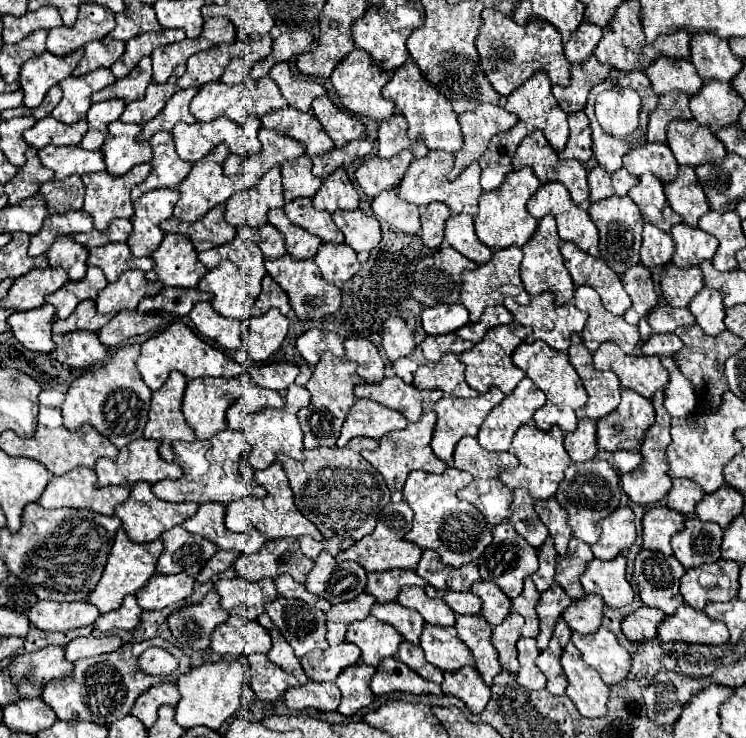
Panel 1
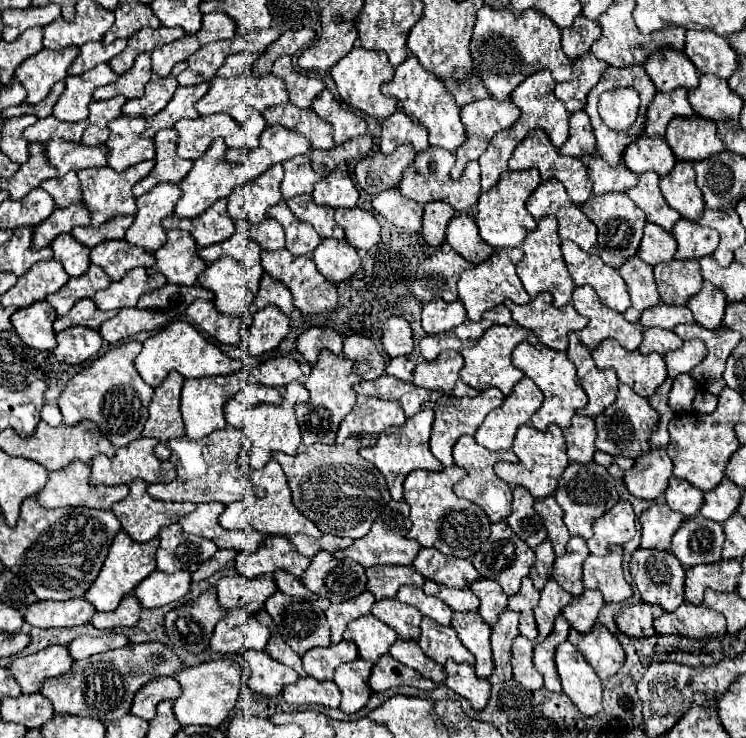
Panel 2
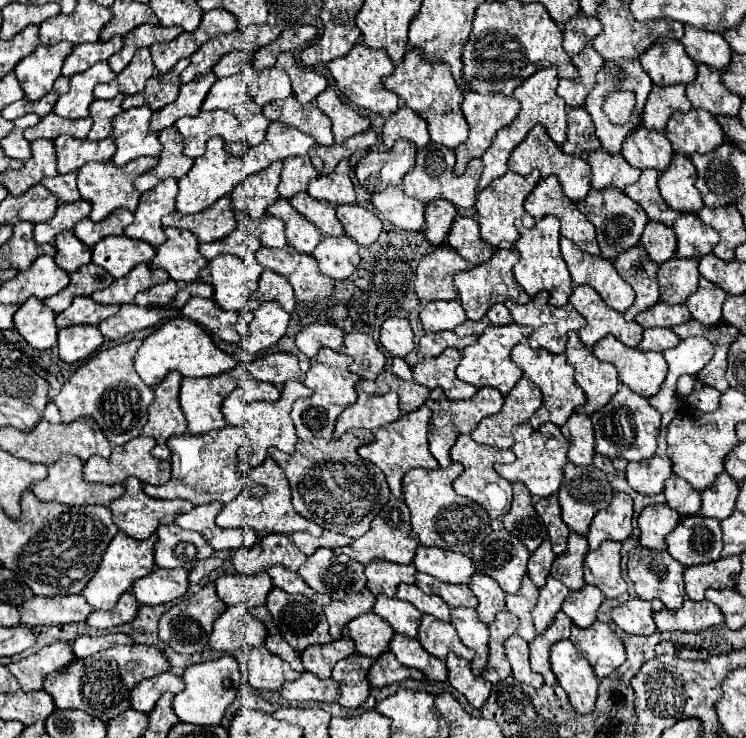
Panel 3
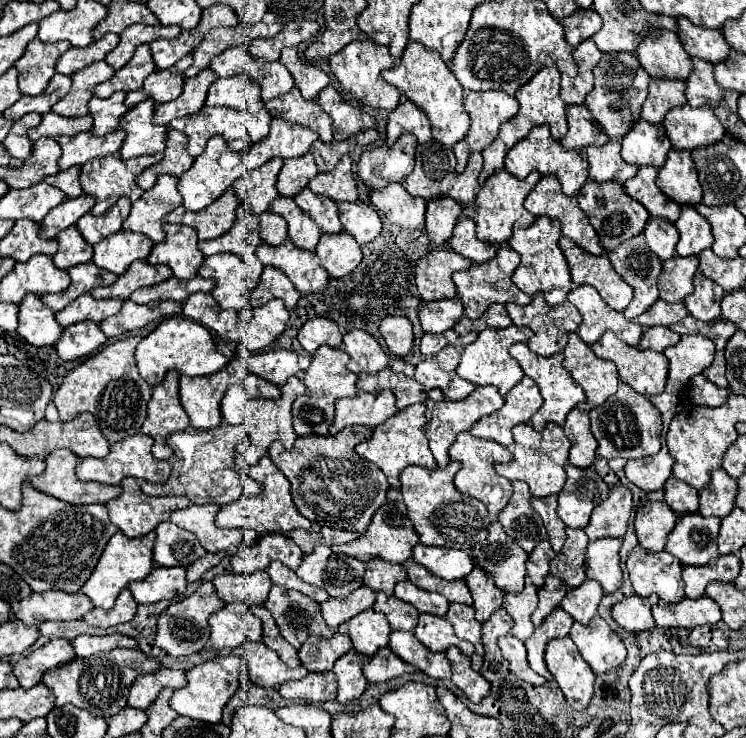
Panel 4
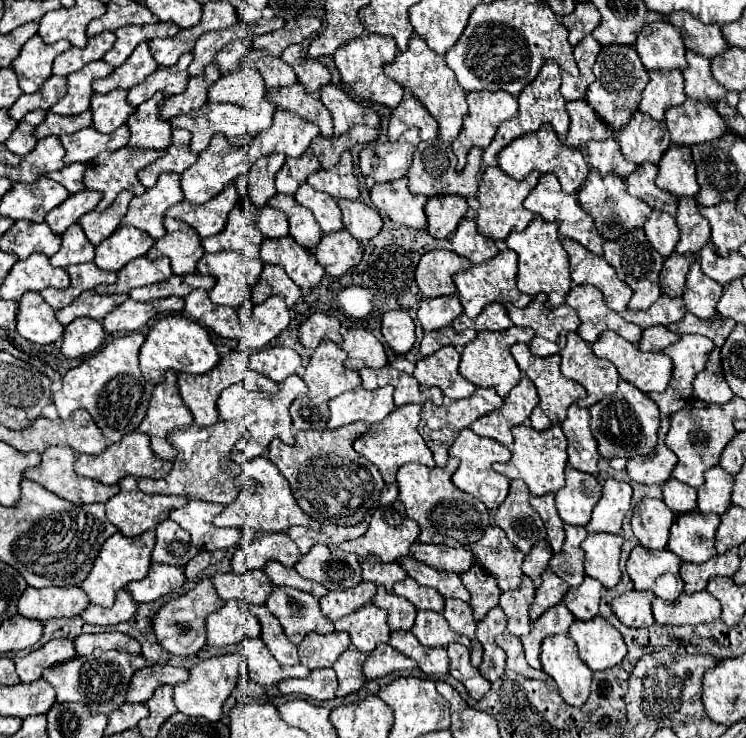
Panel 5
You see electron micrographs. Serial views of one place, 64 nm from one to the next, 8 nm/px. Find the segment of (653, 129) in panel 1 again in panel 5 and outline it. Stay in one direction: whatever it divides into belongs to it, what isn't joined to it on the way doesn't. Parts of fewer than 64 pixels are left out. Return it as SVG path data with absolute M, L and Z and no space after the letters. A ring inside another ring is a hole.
M648 72L648 76L650 80L642 92L640 112L652 116L654 120L664 120L664 114L670 106L682 104L686 100L682 72Z

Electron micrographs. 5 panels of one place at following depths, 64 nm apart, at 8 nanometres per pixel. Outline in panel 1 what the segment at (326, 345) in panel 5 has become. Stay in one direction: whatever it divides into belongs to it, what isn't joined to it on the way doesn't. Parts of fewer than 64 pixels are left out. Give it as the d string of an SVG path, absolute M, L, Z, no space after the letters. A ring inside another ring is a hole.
M324 352L324 356L320 358L320 362L312 372L312 378L306 384L306 388L312 394L312 400L306 408L298 412L298 420L304 432L304 448L312 450L316 446L336 446L344 418L352 408L352 404L356 402L356 396L354 396L356 384L362 384L360 376L356 374L356 364L352 364L346 358L332 356L332 352Z

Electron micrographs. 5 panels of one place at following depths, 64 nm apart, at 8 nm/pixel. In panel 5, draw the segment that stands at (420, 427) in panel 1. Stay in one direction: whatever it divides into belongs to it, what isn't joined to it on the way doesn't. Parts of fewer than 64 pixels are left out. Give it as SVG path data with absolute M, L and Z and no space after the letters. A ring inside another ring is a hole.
M404 404L392 410L392 414L378 422L372 424L370 430L362 436L356 438L354 442L354 450L358 454L362 454L364 458L368 458L382 474L384 482L392 484L396 482L396 472L400 466L404 466L406 462L418 462L424 466L436 466L432 460L432 452L428 452L426 442L422 440L422 436L418 434L418 422L420 422L420 406L418 404Z

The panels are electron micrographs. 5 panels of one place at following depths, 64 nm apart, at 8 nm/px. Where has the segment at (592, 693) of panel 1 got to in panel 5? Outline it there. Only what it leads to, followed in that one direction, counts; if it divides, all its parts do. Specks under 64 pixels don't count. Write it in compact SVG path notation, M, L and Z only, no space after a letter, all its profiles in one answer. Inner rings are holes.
M548 636L540 648L540 662L568 704L582 706L588 700L592 670L580 660L570 636Z

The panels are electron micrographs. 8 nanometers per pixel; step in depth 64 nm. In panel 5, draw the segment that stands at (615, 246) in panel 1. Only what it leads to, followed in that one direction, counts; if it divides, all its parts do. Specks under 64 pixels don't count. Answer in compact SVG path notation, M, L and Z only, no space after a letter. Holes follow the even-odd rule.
M594 168L588 172L578 192L578 202L594 218L596 228L604 240L614 240L624 232L628 232L630 228L642 226L652 212L652 208L646 202L628 194L628 190L624 188L624 180L620 180L620 176L612 176L612 174L600 176L600 172L596 172Z

